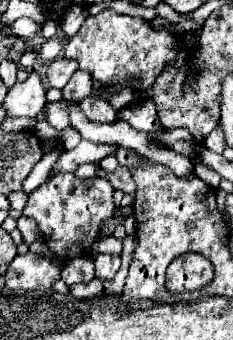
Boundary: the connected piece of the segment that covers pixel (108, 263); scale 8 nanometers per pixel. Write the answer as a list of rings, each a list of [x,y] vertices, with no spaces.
[[[104,253],[104,255],[98,255],[94,259],[94,263],[96,263],[96,277],[98,279],[112,279],[116,275],[116,271],[120,269],[120,255]]]

